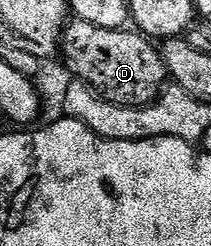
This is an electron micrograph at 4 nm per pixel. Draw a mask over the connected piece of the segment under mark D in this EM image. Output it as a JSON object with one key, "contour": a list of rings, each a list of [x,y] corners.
{"contour":[[[74,19],[63,32],[63,56],[64,52],[65,64],[76,79],[90,84],[111,102],[128,108],[144,108],[152,104],[167,84],[160,47],[136,30],[107,30]]]}

